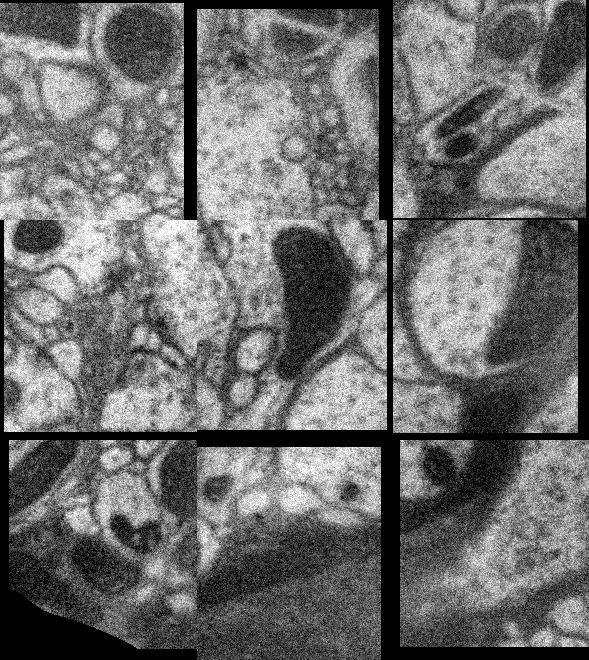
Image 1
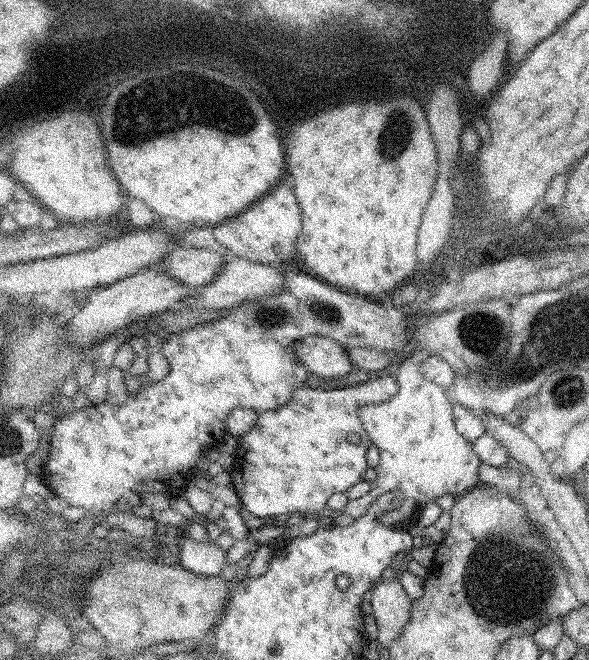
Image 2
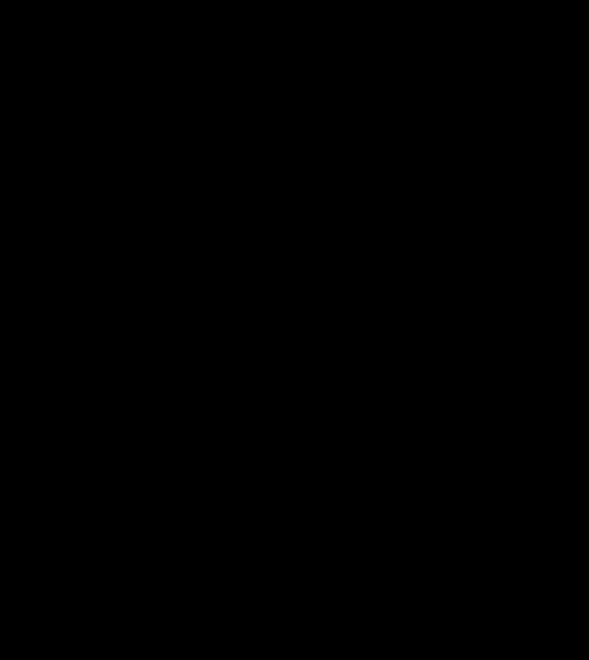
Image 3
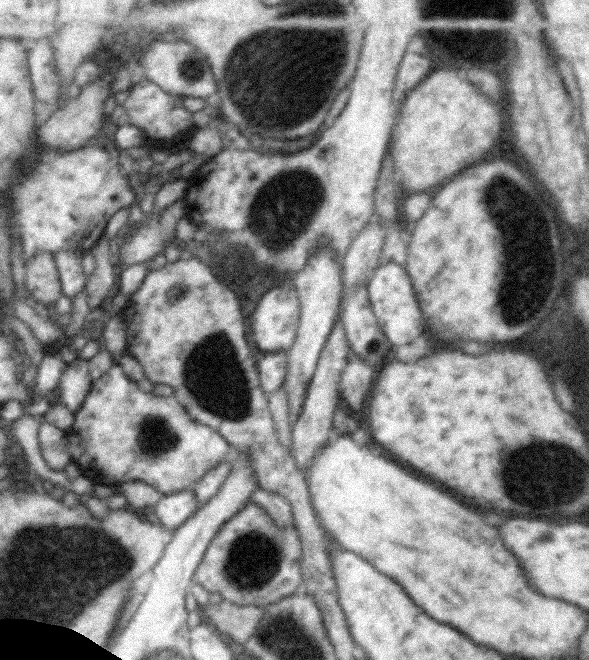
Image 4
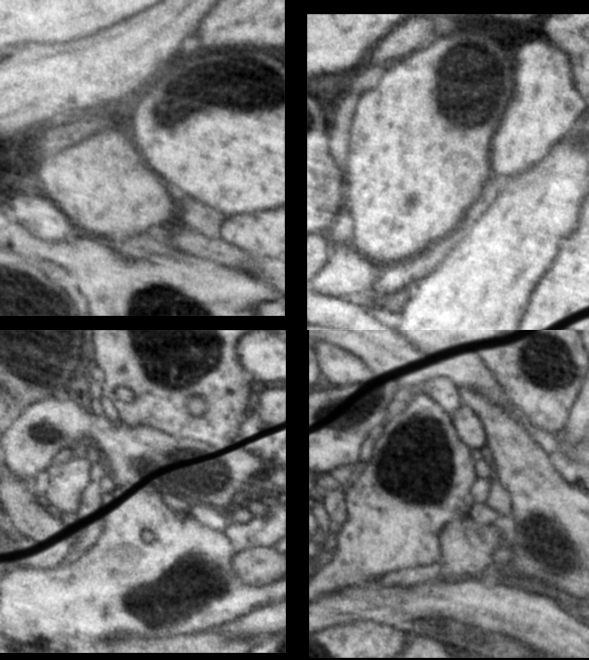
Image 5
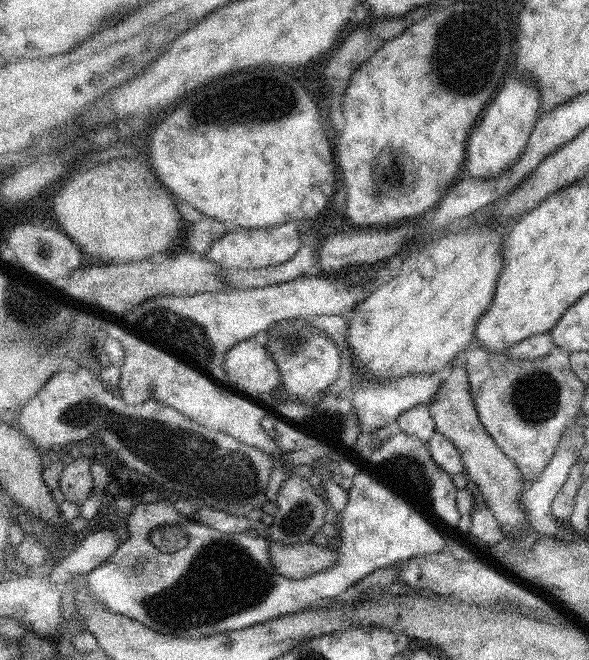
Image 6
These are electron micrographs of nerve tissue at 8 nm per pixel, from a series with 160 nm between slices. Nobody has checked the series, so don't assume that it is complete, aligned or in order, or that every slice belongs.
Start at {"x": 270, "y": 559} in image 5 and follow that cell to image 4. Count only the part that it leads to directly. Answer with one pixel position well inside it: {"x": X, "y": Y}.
{"x": 42, "y": 283}

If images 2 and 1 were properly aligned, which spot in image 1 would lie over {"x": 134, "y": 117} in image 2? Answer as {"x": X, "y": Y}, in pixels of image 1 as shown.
{"x": 546, "y": 253}

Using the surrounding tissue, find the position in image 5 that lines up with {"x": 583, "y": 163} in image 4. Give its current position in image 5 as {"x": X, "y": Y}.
{"x": 118, "y": 33}

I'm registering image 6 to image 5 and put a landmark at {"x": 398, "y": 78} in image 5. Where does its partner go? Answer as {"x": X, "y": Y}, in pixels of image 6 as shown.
{"x": 379, "y": 64}

